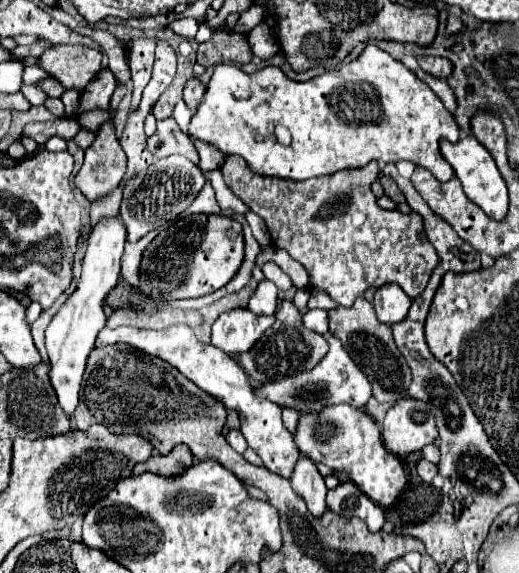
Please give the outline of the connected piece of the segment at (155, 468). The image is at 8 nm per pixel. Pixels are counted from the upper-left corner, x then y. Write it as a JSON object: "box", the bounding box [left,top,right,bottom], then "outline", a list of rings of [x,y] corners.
{"box":[133,445,193,477],"outline":[[[175,445],[173,451],[169,455],[151,455],[147,461],[135,465],[133,475],[139,473],[157,473],[163,477],[175,477],[179,473],[183,473],[185,469],[189,469],[193,465],[193,455],[185,445]]]}

